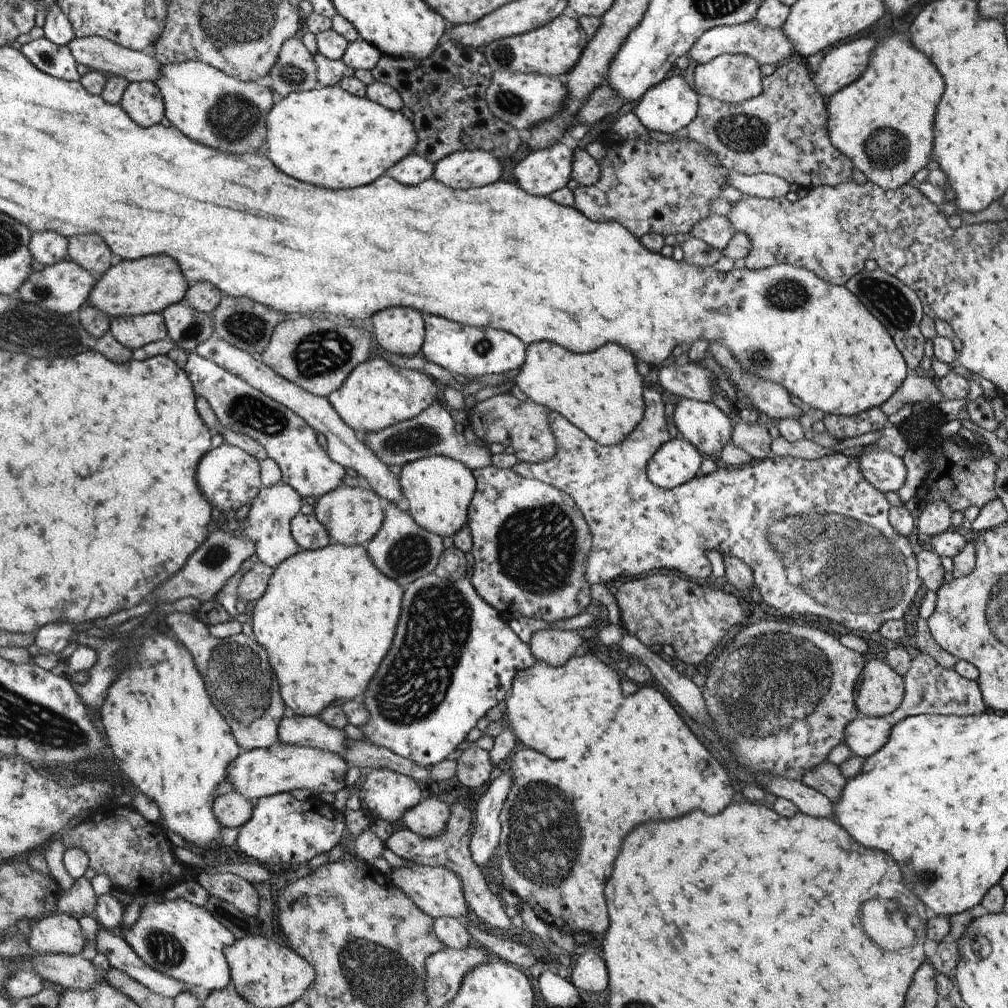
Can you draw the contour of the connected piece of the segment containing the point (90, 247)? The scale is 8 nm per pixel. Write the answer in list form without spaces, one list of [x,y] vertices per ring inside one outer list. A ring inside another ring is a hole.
[[[98,234],[69,238],[68,259],[76,261],[92,274],[102,276],[111,267],[112,252]]]

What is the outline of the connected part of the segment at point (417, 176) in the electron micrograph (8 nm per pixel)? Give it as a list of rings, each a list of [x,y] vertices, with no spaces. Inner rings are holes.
[[[412,152],[399,160],[393,167],[390,167],[385,174],[394,178],[396,182],[400,182],[400,184],[414,186],[414,184],[420,184],[422,180],[431,178],[434,165],[434,163]]]

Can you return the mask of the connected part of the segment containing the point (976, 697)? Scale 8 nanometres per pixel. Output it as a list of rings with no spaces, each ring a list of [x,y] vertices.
[[[919,653],[911,660],[908,672],[903,676],[905,691],[900,706],[888,718],[890,724],[896,724],[903,718],[933,714],[956,715],[965,717],[981,715],[987,709],[978,682],[960,676],[956,669],[940,666],[929,654]]]

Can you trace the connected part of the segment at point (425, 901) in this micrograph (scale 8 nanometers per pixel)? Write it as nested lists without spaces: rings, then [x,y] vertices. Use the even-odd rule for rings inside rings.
[[[408,863],[407,865],[393,868],[390,879],[402,892],[406,894],[416,906],[433,919],[440,917],[452,917],[460,919],[468,912],[466,899],[464,898],[461,880],[455,872],[444,867],[431,867]]]

